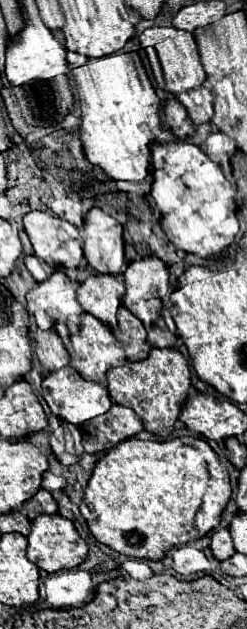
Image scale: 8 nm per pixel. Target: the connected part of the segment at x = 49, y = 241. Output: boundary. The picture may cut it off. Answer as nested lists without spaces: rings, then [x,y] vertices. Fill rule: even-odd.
[[[48,212],[24,216],[24,230],[34,254],[54,268],[76,268],[84,264],[82,238],[74,224]]]

